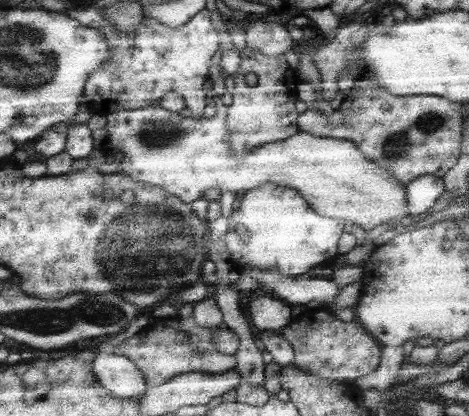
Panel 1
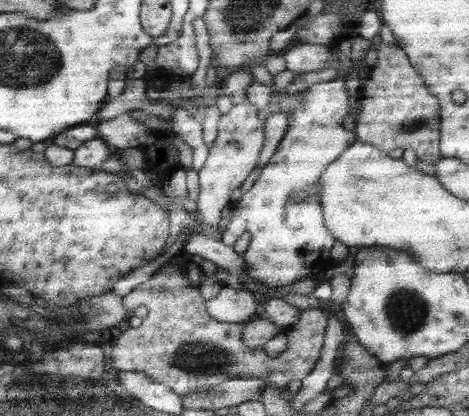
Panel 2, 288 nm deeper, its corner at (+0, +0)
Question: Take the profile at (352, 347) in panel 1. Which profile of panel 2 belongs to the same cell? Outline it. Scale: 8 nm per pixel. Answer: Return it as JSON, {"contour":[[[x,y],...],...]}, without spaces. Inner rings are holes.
{"contour":[[[167,264],[149,282],[137,286],[125,296],[127,308],[147,308],[147,318],[137,330],[127,330],[113,346],[113,364],[119,372],[143,372],[159,384],[167,384],[179,396],[191,396],[205,386],[219,386],[235,378],[257,378],[273,388],[287,388],[291,380],[303,380],[311,374],[323,348],[327,314],[321,308],[307,308],[297,322],[285,330],[287,346],[279,358],[253,356],[253,348],[243,344],[245,324],[227,324],[209,316],[207,298],[195,286],[179,264]],[[255,362],[255,366],[253,366]]]}

